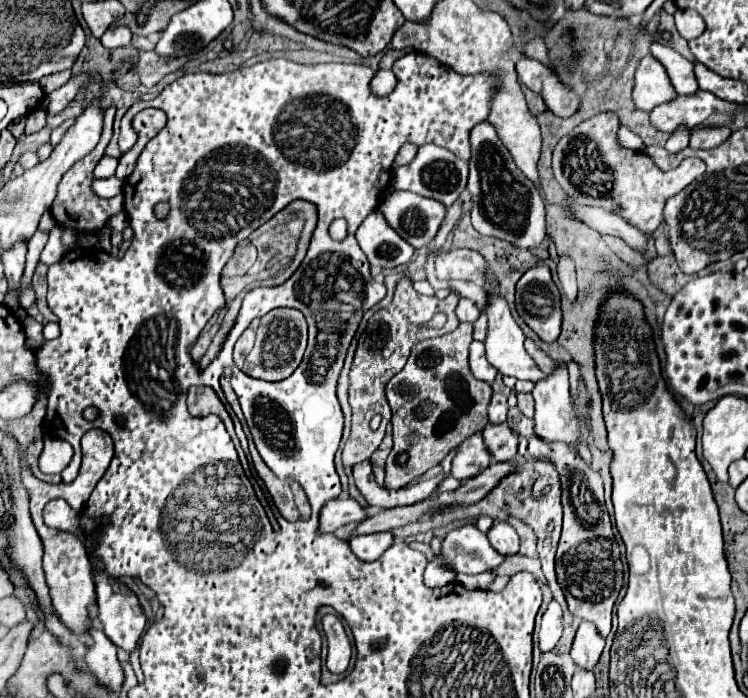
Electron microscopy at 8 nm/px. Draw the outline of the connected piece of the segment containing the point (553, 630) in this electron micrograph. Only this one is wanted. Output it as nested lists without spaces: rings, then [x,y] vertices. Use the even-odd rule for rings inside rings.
[[[552,599],[546,613],[542,615],[542,625],[540,625],[540,633],[538,633],[542,653],[554,649],[560,635],[562,635],[562,607],[558,605],[558,601]]]

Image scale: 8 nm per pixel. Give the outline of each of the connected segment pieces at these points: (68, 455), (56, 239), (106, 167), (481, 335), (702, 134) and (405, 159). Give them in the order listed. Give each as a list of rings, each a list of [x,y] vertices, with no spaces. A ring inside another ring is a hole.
[[[50,435],[44,437],[44,451],[40,455],[40,471],[42,473],[62,473],[72,459],[72,447]]]
[[[59,225],[54,226],[49,232],[49,238],[44,247],[44,255],[42,255],[42,263],[50,266],[58,261],[62,260],[64,255],[69,251],[69,246],[66,246],[61,241],[61,235],[63,228]]]
[[[104,155],[104,157],[98,161],[98,165],[96,165],[96,169],[94,169],[94,175],[96,175],[96,177],[110,177],[110,175],[114,175],[116,165],[118,165],[118,159],[114,159],[114,157],[110,157],[110,155]]]
[[[482,313],[474,323],[474,339],[484,341],[486,339],[486,329],[488,329],[488,317]]]
[[[694,129],[690,135],[690,147],[692,149],[714,149],[722,145],[730,137],[730,129]]]
[[[406,143],[406,145],[400,149],[400,153],[398,153],[396,161],[394,161],[394,167],[408,165],[408,163],[410,163],[410,161],[416,157],[416,153],[418,153],[418,147],[416,147],[416,145],[410,145],[410,143]]]

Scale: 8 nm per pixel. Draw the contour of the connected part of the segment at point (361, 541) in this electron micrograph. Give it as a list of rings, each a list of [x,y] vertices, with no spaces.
[[[392,531],[372,533],[372,535],[362,535],[362,537],[350,539],[350,547],[354,549],[354,555],[360,557],[362,561],[378,559],[388,547],[392,547],[392,543],[394,543]]]

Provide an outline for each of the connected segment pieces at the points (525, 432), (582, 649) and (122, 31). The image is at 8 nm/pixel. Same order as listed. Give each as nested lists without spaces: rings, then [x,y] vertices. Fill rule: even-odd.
[[[517,406],[511,407],[507,415],[508,425],[518,433],[519,436],[530,437],[534,435],[534,421],[527,418]]]
[[[584,621],[576,631],[576,637],[570,649],[570,657],[574,659],[578,667],[590,671],[598,663],[602,649],[604,649],[604,639],[598,635],[592,623]]]
[[[110,27],[102,37],[100,37],[102,45],[106,45],[108,49],[116,49],[116,47],[124,47],[130,45],[132,41],[132,33],[126,27]]]

